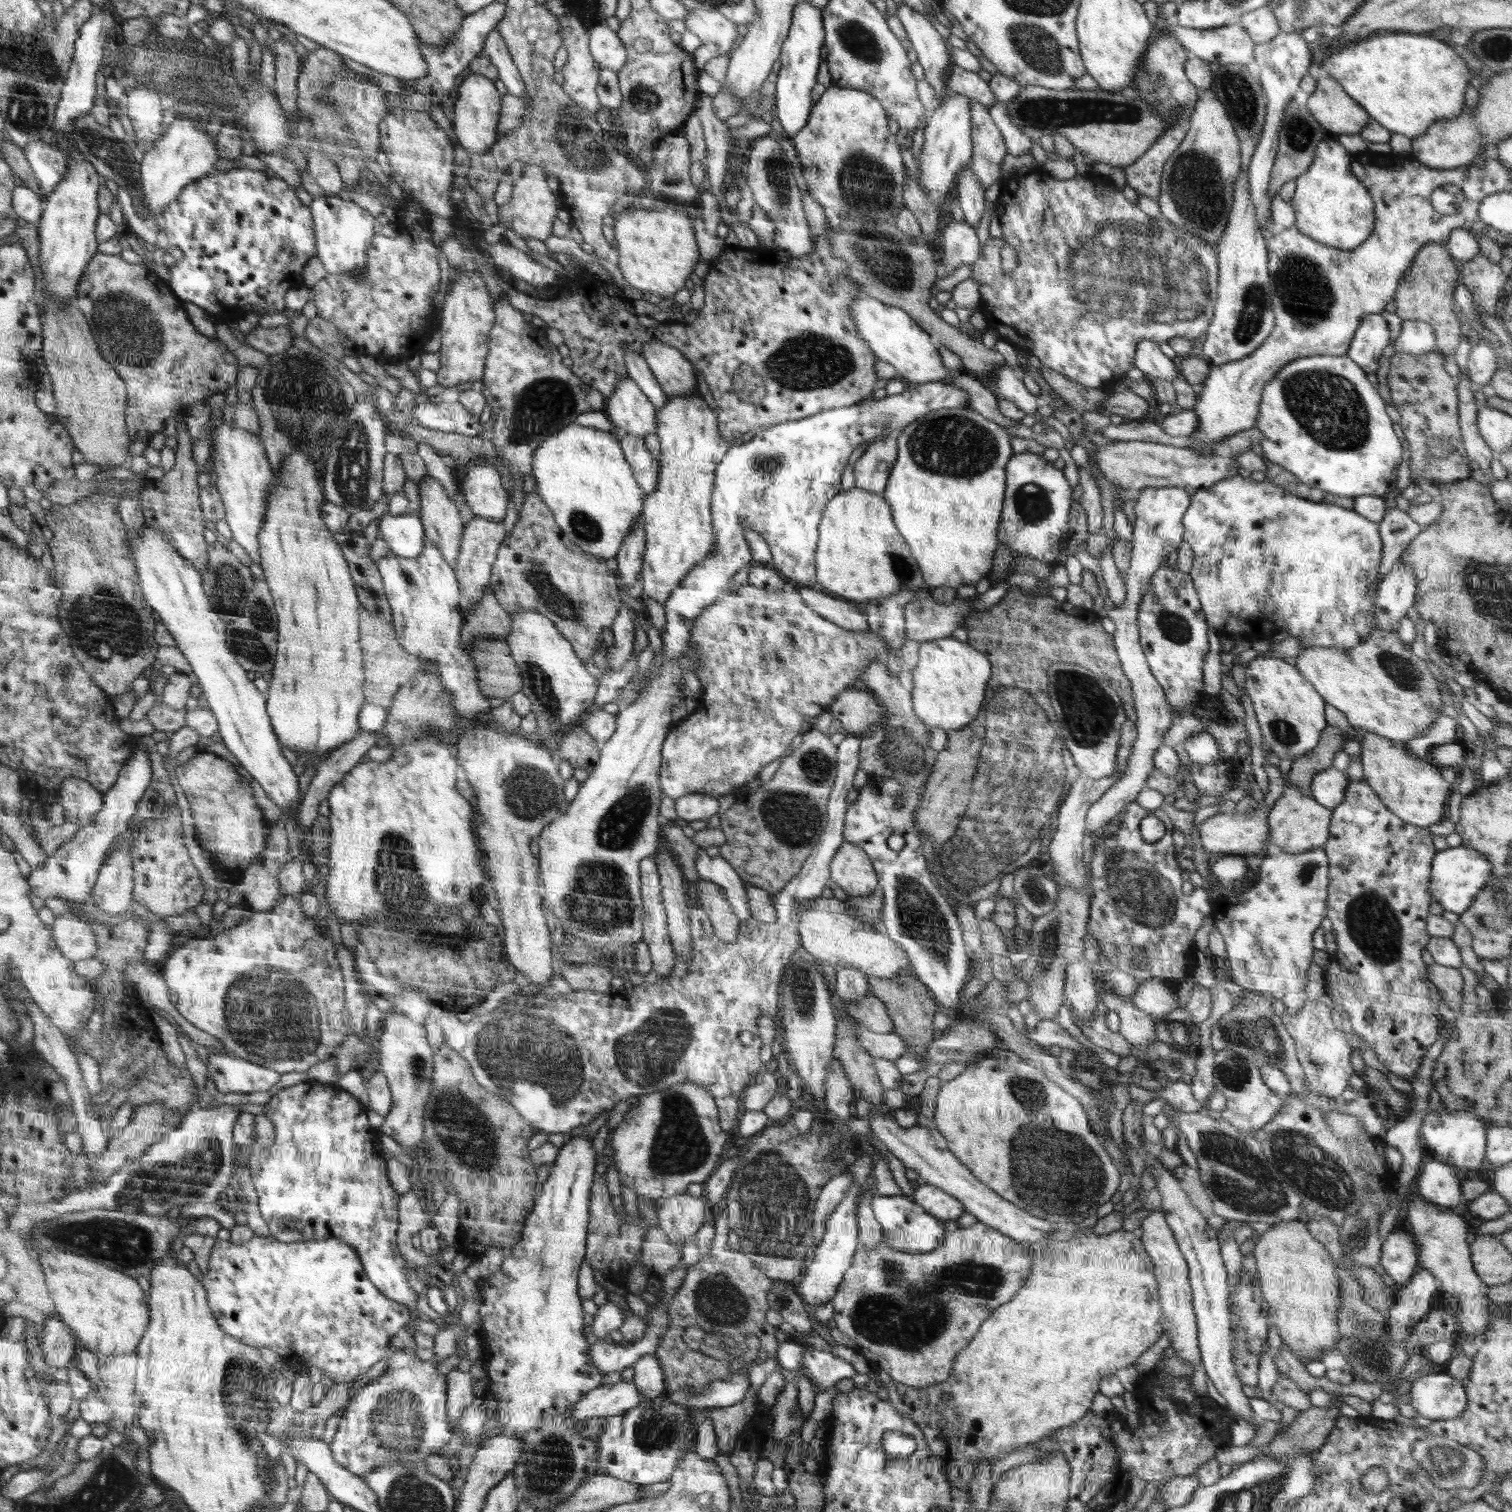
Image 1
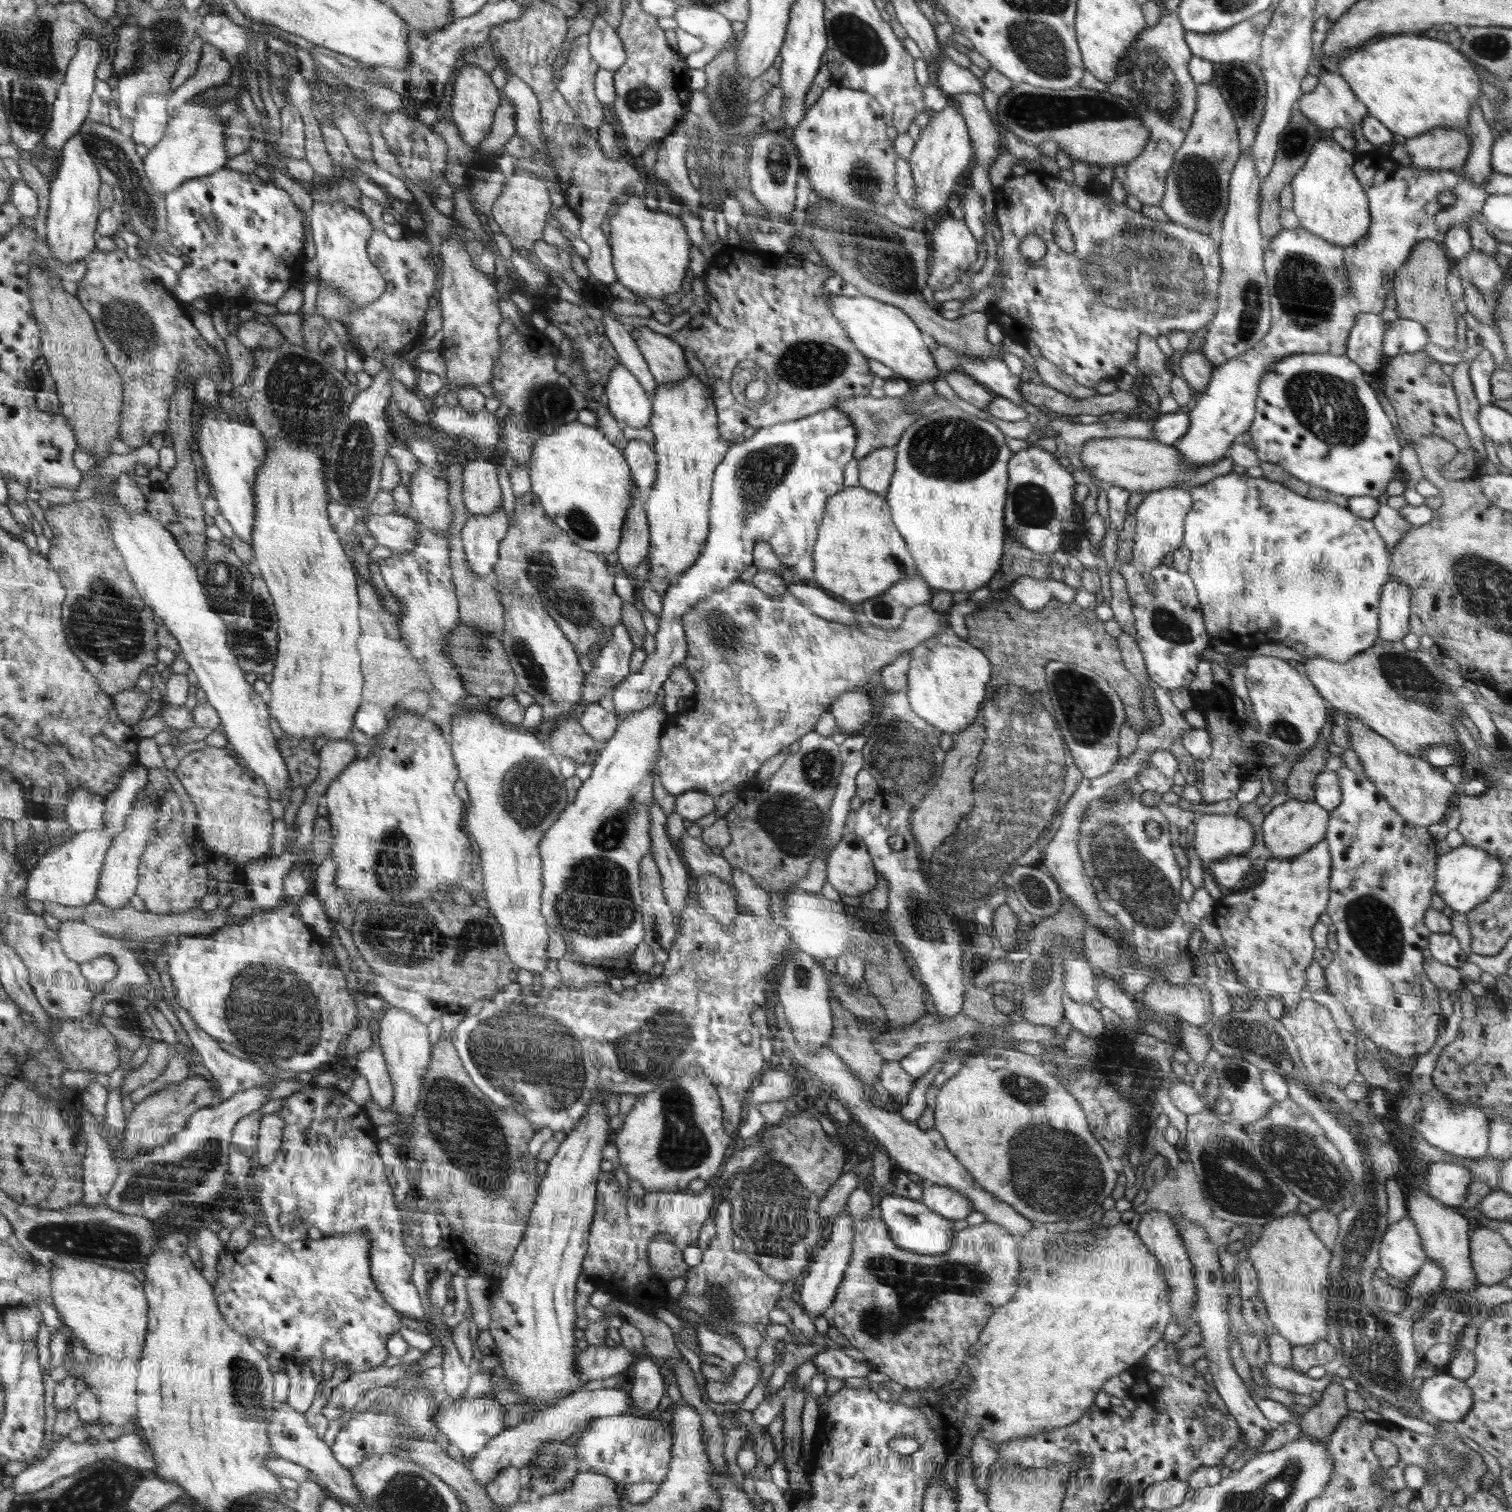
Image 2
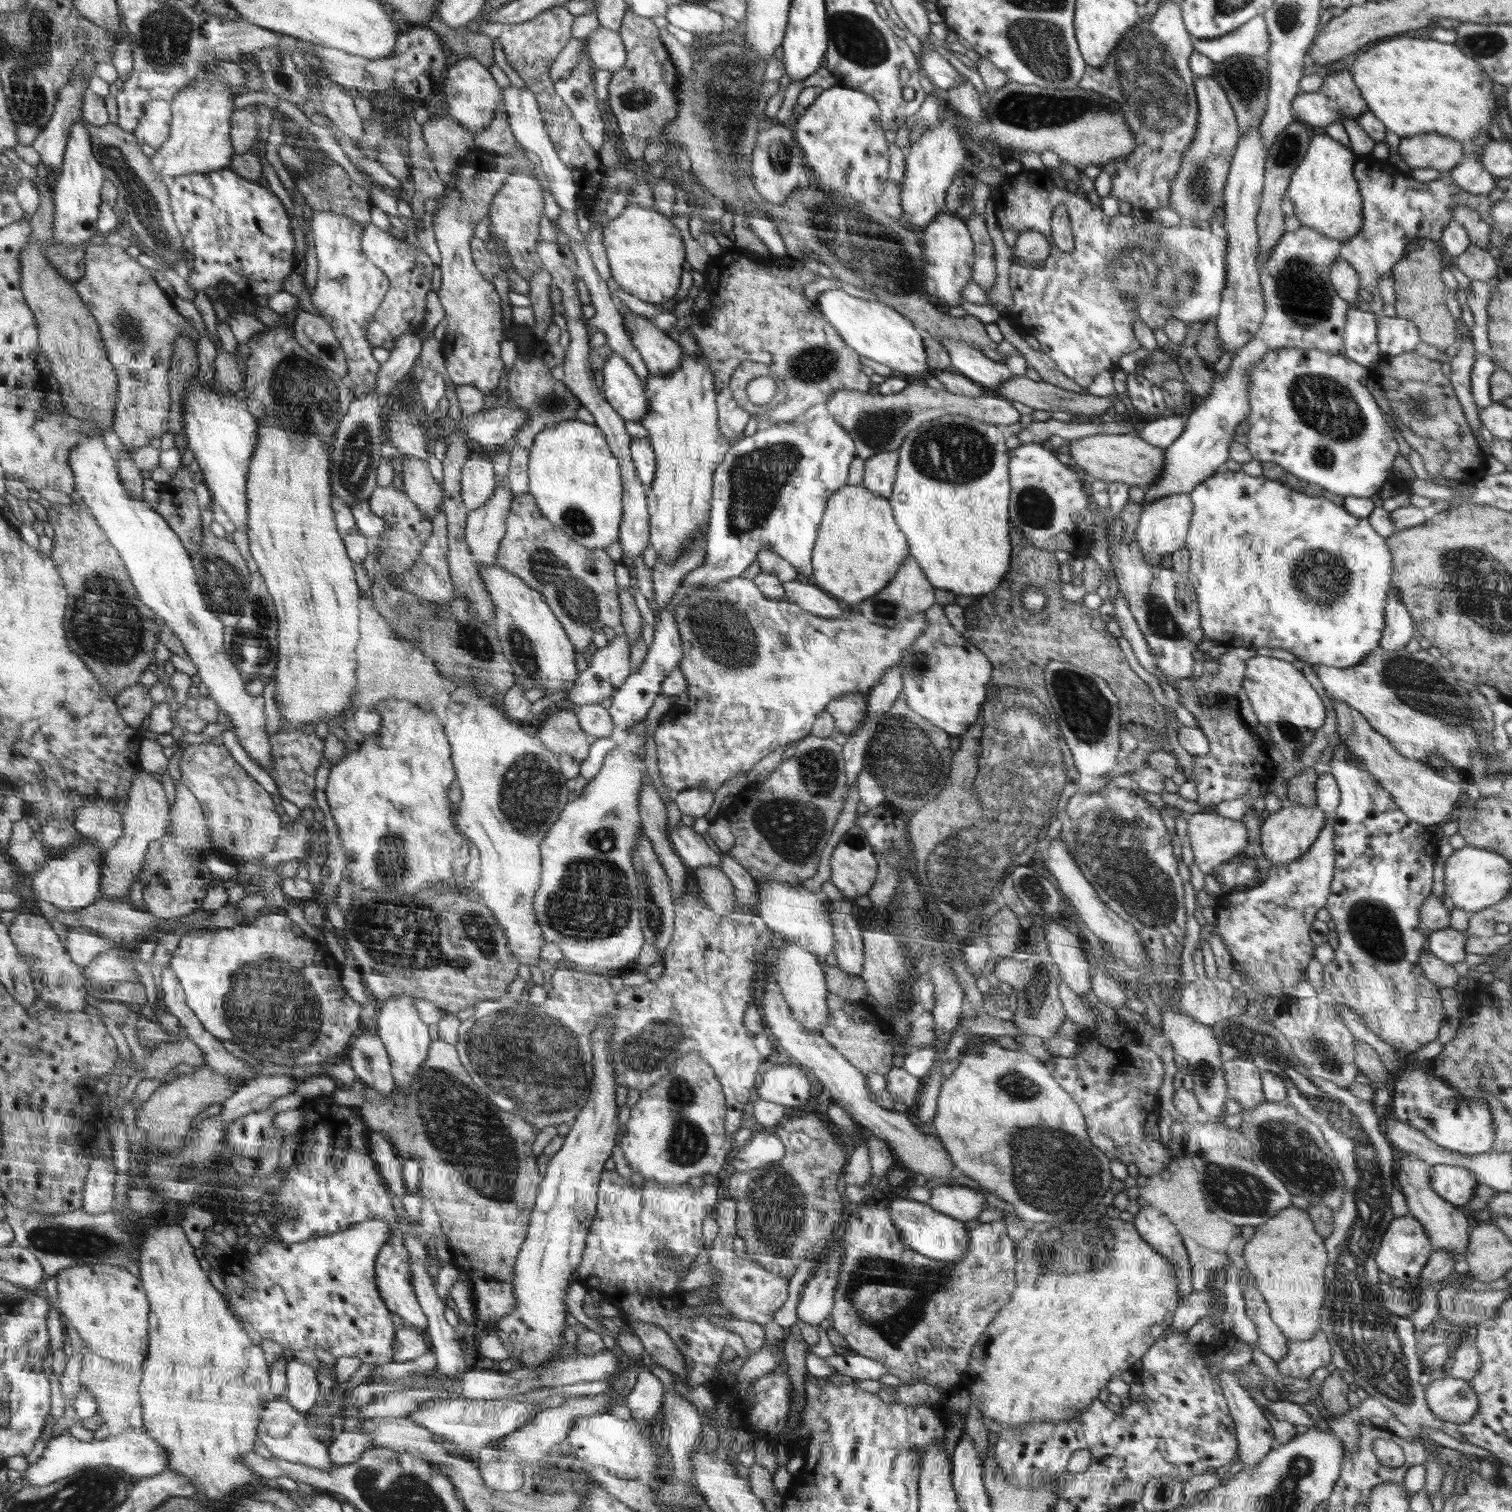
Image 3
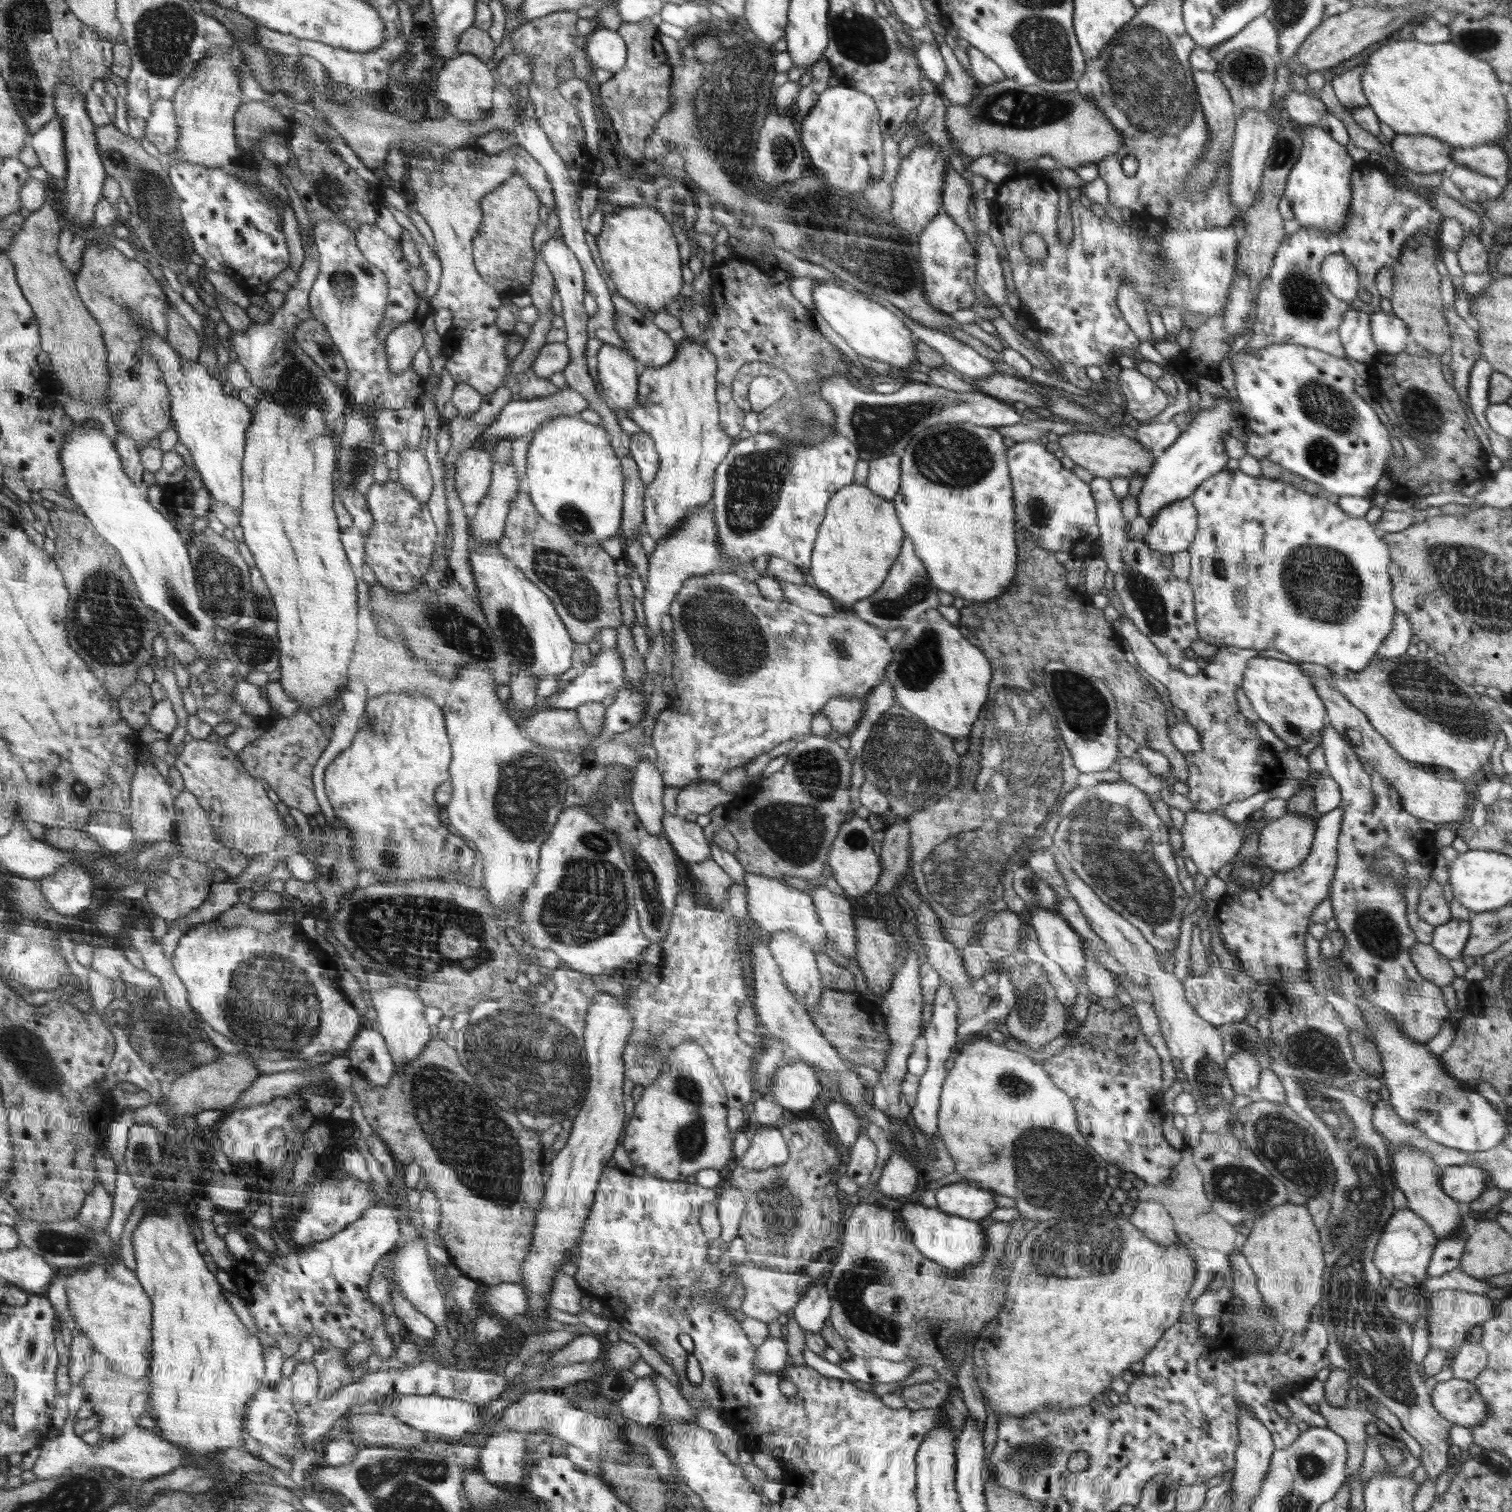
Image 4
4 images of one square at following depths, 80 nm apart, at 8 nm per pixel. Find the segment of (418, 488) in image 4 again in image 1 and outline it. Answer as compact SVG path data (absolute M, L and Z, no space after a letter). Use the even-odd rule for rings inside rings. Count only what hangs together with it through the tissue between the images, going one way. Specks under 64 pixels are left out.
M426 475L419 487L420 505L414 506L414 510L421 518L425 536L432 540L446 563L453 567L461 553L461 536L465 530L460 510L438 480Z

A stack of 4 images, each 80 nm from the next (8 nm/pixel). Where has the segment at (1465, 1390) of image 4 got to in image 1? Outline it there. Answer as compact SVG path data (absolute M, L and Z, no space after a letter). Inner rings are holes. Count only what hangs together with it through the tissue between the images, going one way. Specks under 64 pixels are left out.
M1437 1370L1411 1383L1408 1396L1402 1398L1421 1417L1433 1421L1454 1419L1466 1411L1464 1386L1445 1370Z

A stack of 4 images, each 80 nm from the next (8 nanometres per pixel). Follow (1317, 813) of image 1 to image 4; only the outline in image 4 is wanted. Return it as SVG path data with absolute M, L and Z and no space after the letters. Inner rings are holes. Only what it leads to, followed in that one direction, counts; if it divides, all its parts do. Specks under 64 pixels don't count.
M1289 812L1267 823L1259 834L1258 854L1275 872L1286 872L1302 864L1310 854L1318 819Z

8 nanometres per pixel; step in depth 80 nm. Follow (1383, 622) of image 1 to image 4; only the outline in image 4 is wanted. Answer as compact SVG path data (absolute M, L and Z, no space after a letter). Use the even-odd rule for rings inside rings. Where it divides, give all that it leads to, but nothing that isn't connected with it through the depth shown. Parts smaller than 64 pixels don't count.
M1395 608L1392 632L1375 652L1375 658L1389 660L1389 658L1402 656L1410 646L1412 635L1412 627L1405 614L1400 609Z

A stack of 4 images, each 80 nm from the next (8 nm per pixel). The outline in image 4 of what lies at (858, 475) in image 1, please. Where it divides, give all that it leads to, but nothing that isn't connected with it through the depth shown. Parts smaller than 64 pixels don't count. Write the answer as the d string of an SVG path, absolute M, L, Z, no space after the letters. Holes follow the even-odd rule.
M889 455L870 461L866 487L892 501L900 487L900 460L900 455Z

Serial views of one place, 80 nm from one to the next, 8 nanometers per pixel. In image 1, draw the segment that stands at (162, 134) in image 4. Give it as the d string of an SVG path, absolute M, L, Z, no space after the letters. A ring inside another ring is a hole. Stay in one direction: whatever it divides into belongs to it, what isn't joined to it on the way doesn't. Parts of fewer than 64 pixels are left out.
M138 85L126 92L124 107L132 123L135 136L130 140L157 141L162 132L162 103L158 91Z

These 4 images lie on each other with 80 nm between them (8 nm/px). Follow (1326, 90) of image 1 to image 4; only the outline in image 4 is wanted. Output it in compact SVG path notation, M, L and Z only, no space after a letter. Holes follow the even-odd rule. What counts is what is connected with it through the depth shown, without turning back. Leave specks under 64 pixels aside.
M1356 66L1342 76L1334 78L1332 86L1338 100L1348 109L1356 109L1368 105L1366 93L1363 91L1362 75L1364 68ZM1290 91L1283 102L1283 110L1289 123L1313 126L1325 116L1327 107L1313 94Z

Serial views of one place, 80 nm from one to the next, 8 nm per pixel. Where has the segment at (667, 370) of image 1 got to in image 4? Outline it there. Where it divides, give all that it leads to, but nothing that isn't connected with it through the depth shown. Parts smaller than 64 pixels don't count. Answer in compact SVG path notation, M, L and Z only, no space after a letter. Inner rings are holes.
M618 293L611 294L611 301L615 308L615 331L625 342L625 347L631 352L632 357L638 361L640 367L659 367L674 361L678 350L674 342L652 322L652 316L645 315L630 302Z

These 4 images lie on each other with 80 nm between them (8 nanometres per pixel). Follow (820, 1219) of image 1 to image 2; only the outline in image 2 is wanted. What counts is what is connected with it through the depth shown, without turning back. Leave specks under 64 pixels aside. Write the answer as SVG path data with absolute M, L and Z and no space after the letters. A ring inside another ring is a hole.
M852 1170L852 1172L849 1171L847 1174L842 1174L841 1178L838 1178L838 1181L829 1188L829 1192L826 1193L819 1206L819 1213L823 1220L822 1228L825 1231L829 1230L828 1219L832 1219L846 1207L847 1198L858 1187L859 1181L858 1172Z

